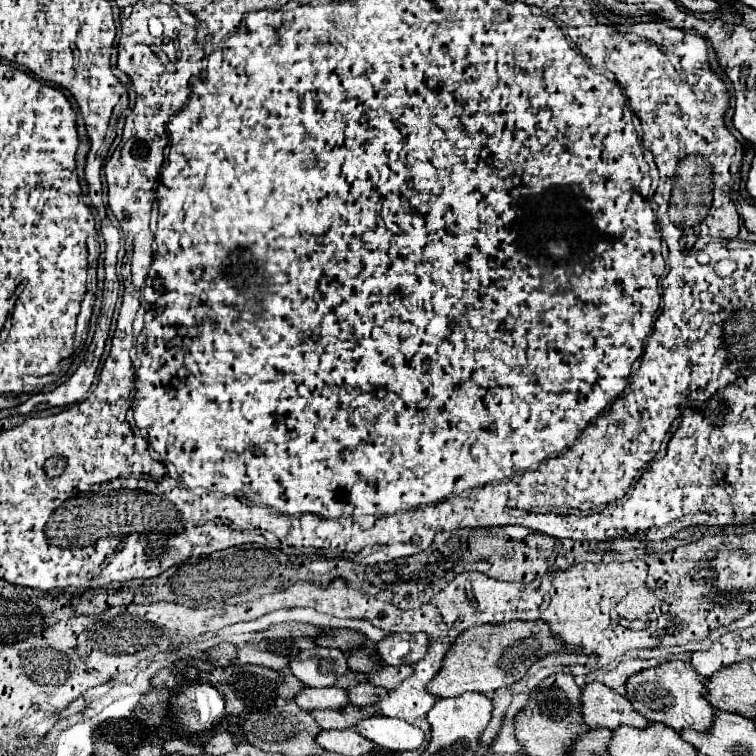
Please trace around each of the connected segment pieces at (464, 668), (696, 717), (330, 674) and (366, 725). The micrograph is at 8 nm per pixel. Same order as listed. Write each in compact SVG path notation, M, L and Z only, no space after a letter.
M543 620L535 622L501 622L501 624L483 624L465 630L457 644L449 650L449 656L431 680L431 690L435 696L461 696L465 692L495 692L497 688L509 686L525 676L525 672L535 664L547 658L549 654L563 652L563 642L553 636L551 626Z
M665 662L657 668L633 674L627 680L627 698L649 722L661 722L675 730L691 728L697 732L709 732L715 722L715 708L707 700L705 684L687 662Z
M311 648L301 650L295 660L289 664L291 672L311 688L327 688L335 686L339 676L349 672L347 656L341 650L331 648Z
M373 716L365 722L359 722L357 732L365 736L367 740L375 742L377 746L383 746L393 752L405 752L405 750L419 750L425 742L425 734L399 720L399 718L387 718L387 716Z

